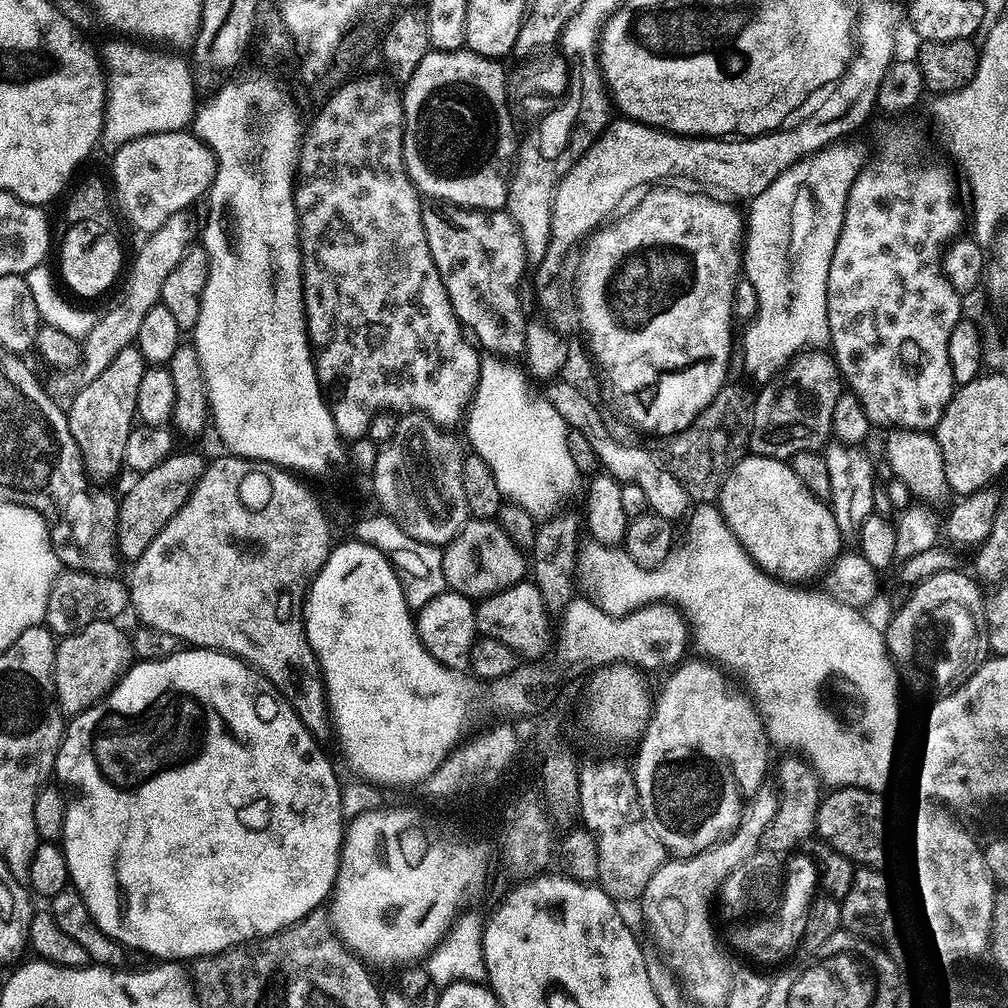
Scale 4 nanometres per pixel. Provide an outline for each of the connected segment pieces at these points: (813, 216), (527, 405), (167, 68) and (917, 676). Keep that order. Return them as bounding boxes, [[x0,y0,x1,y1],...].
[[742,142,862,386],[466,354,578,518],[102,38,197,149],[886,570,990,694]]

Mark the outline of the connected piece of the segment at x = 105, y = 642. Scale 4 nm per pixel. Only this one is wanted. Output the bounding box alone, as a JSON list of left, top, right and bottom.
[52,620,133,717]

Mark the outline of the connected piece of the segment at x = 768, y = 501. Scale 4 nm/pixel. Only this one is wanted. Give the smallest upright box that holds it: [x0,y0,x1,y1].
[718,454,842,586]

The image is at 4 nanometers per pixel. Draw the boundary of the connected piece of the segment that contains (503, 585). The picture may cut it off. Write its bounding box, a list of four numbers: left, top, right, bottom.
[442,518,526,602]

